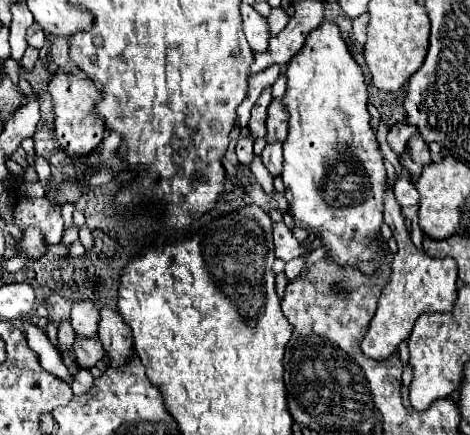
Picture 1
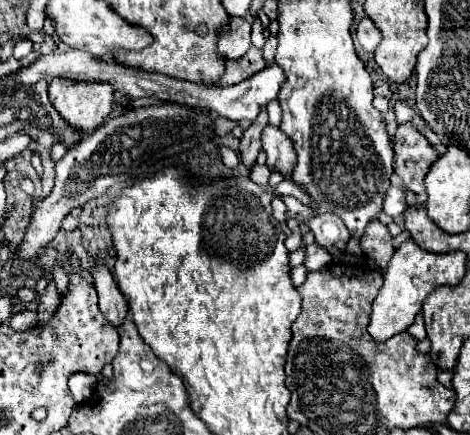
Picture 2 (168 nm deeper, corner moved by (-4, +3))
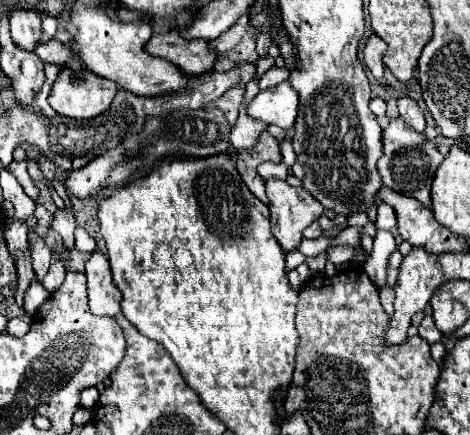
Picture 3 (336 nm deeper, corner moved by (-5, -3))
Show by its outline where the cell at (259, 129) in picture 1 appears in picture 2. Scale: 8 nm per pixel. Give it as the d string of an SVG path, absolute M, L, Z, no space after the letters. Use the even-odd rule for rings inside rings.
M262 108L258 118L252 122L250 128L244 130L244 136L240 140L240 160L250 168L254 162L256 162L256 156L262 148L262 140L260 140L260 134L262 134L262 128L268 124L268 114L266 110Z

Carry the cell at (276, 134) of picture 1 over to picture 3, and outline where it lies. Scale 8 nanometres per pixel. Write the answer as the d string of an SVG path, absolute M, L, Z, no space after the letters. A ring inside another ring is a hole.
M279 178L267 180L267 196L271 202L269 210L273 236L285 254L297 250L303 240L303 228L323 214L321 202L309 196L309 192L293 188Z

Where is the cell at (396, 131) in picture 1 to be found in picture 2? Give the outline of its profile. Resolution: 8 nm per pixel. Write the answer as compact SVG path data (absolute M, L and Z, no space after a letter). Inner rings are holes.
M396 102L396 104L394 104L394 110L396 110L396 120L398 120L398 124L406 124L406 122L410 122L416 130L426 126L424 120L420 118L420 114L416 114L406 102Z

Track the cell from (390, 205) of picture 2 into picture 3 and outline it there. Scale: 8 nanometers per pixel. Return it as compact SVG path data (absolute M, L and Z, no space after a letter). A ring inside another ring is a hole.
M379 204L375 228L377 228L377 230L391 230L395 224L397 224L397 216L395 216L393 208L389 208L387 204Z

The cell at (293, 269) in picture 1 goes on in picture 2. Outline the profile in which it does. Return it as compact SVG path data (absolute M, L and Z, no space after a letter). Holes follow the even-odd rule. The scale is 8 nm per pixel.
M318 244L306 246L306 258L304 258L306 270L320 270L320 268L324 268L330 262L332 262L332 256L328 254L328 250L324 250Z

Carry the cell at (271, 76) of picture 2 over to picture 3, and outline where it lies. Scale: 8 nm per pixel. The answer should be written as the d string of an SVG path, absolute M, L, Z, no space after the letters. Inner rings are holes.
M281 82L277 84L277 88L259 92L255 100L251 100L247 114L251 118L257 118L287 130L295 124L297 110L299 110L299 94L291 88L289 82Z

